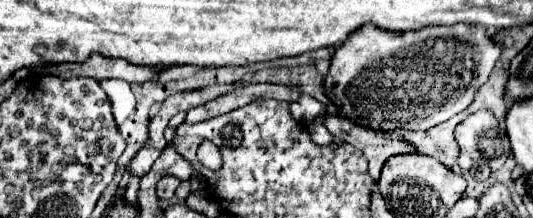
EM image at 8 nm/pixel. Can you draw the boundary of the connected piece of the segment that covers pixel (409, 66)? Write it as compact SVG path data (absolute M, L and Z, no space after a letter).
M363 24L335 50L329 74L325 76L325 94L345 118L375 132L429 130L463 112L473 102L479 86L487 82L499 56L499 44L487 34L487 28L481 26L453 24L419 28L413 32L385 32L373 24Z

